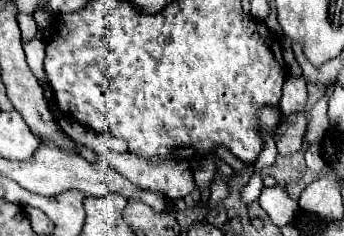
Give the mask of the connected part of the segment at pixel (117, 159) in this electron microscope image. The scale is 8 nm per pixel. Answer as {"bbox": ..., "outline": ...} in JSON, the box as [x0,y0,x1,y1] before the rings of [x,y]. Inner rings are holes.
{"bbox":[109,153,195,201],"outline":[[[109,153],[113,169],[123,173],[131,183],[147,189],[163,193],[167,199],[175,201],[187,197],[195,189],[193,173],[187,161],[151,161],[141,159],[131,153]]]}

